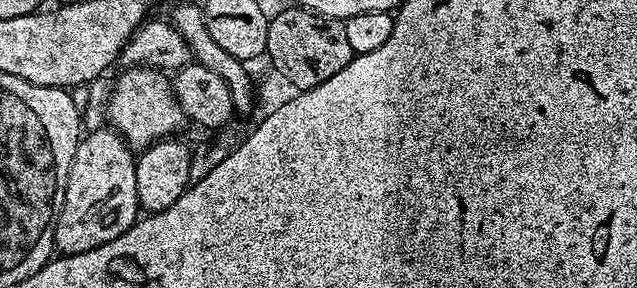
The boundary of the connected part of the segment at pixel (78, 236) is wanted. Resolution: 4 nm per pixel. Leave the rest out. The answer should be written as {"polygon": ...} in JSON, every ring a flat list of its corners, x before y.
{"polygon":[[112,127,82,135,75,150,67,178,67,190,61,213,53,227,53,242,58,253,66,256,83,254,119,238,139,218,137,187,135,186,134,149]]}

